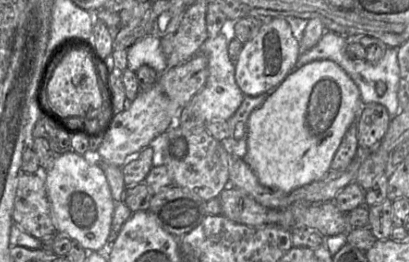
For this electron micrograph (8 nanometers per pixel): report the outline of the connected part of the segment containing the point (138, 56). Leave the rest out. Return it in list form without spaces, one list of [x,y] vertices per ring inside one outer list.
[[[144,37],[127,49],[127,68],[136,73],[143,65],[152,67],[158,74],[169,67],[161,47],[161,38]]]

